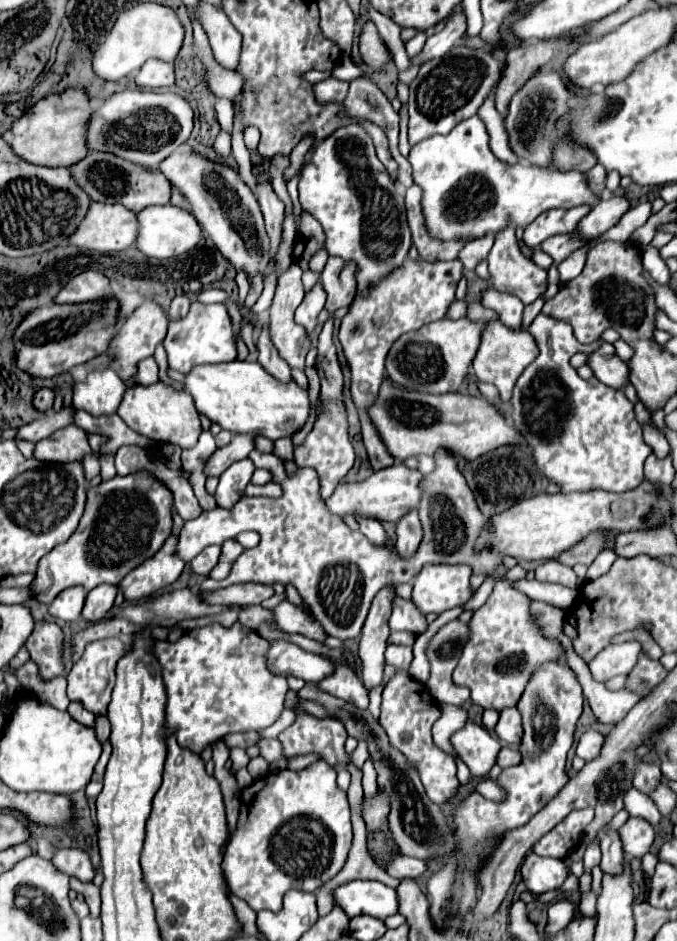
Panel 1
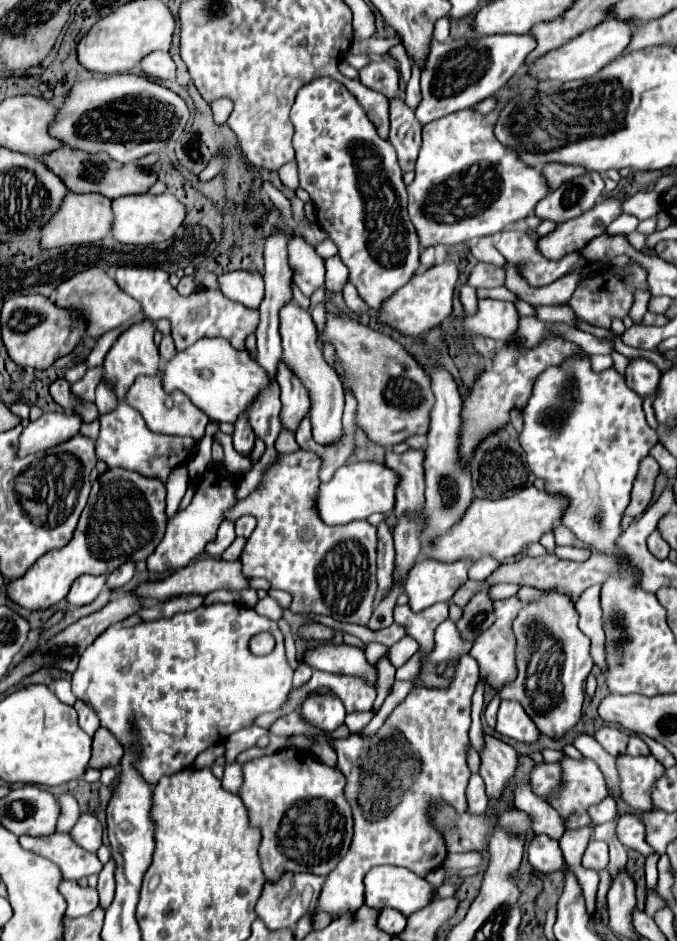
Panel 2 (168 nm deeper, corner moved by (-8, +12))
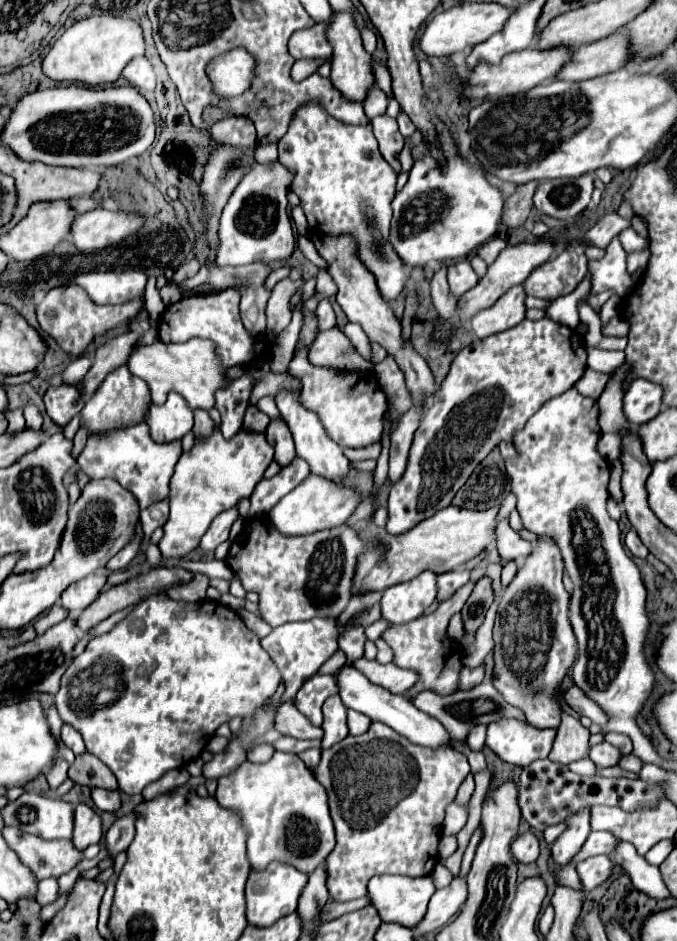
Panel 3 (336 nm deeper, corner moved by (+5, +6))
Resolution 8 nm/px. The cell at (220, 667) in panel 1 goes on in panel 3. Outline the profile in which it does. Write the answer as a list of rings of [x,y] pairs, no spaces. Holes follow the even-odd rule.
[[[160,594],[160,596],[150,596],[150,598],[142,600],[128,618],[124,618],[120,624],[116,624],[110,632],[96,636],[88,642],[86,650],[74,658],[74,662],[62,676],[62,686],[60,686],[60,692],[56,694],[56,708],[62,716],[62,720],[72,724],[82,734],[82,738],[86,742],[86,750],[96,754],[114,772],[114,776],[118,778],[120,790],[126,794],[142,794],[142,790],[148,784],[160,780],[168,770],[186,766],[188,760],[196,758],[202,752],[202,748],[206,746],[206,742],[214,736],[218,726],[230,722],[236,716],[252,718],[252,714],[256,714],[256,710],[260,710],[260,706],[264,706],[264,702],[276,692],[278,684],[280,684],[280,672],[276,670],[276,664],[268,658],[268,652],[260,646],[260,636],[256,636],[244,624],[240,614],[236,614],[222,602],[204,600],[204,602],[186,604],[186,602],[174,602],[166,594]]]

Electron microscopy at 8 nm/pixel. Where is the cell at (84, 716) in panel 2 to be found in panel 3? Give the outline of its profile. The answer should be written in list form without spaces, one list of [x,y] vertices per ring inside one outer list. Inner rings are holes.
[[[64,724],[62,732],[60,732],[60,740],[74,752],[74,754],[82,754],[84,748],[84,740],[80,738],[80,732],[72,726],[72,724]]]

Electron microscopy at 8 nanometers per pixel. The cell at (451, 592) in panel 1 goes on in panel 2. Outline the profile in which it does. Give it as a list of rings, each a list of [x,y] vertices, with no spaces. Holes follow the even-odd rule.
[[[417,560],[405,580],[409,608],[421,612],[437,602],[447,602],[455,590],[467,582],[467,560],[441,564],[435,560]]]

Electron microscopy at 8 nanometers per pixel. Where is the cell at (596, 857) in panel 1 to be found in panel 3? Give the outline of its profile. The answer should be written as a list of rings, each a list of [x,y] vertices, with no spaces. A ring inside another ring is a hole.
[[[608,856],[586,858],[582,862],[576,862],[576,870],[578,870],[578,876],[580,876],[584,888],[594,890],[596,886],[600,886],[610,876],[612,860]]]

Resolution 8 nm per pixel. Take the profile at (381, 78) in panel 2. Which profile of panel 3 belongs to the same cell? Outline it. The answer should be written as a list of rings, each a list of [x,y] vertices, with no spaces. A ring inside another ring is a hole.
[[[372,84],[372,88],[368,88],[368,94],[366,94],[366,98],[364,98],[366,116],[368,116],[368,118],[374,118],[374,116],[384,114],[386,106],[388,106],[388,96],[386,96],[386,92],[384,92],[378,84]]]

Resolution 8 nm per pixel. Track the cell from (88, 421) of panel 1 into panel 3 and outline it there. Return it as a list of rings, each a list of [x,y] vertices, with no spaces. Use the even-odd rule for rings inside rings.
[[[140,422],[140,426],[132,426],[132,430],[120,430],[120,434],[108,434],[108,438],[96,438],[96,434],[90,434],[84,450],[78,456],[78,466],[90,478],[114,478],[114,480],[118,480],[120,486],[124,486],[126,490],[130,490],[138,498],[140,508],[148,508],[150,504],[168,496],[168,484],[170,484],[170,478],[174,474],[174,466],[180,460],[180,456],[182,456],[182,442],[180,440],[158,444],[148,436],[148,426],[144,422]]]

